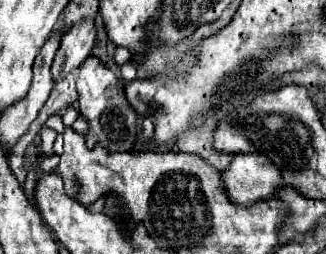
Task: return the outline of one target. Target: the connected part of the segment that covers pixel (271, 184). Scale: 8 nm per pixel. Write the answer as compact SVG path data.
M236 154L230 168L222 172L228 196L244 206L254 206L262 200L274 198L282 190L282 172L260 154Z

